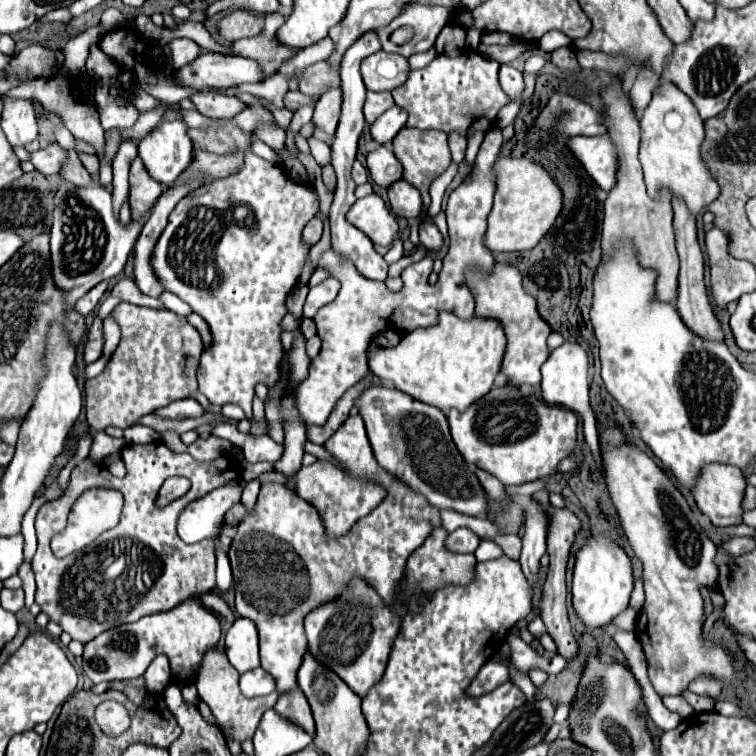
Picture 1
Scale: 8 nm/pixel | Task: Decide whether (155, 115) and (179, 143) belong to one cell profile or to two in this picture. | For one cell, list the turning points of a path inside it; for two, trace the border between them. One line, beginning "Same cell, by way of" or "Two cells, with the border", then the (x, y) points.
Two cells, with the border (137, 143), (140, 143), (140, 140), (143, 140), (148, 134), (151, 134), (161, 121)

